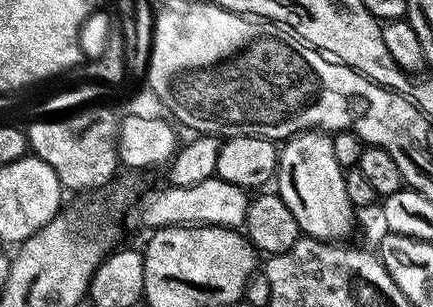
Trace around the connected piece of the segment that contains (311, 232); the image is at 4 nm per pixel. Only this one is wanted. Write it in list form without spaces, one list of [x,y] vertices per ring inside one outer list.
[[[312,130],[309,132],[298,132],[296,136],[288,136],[286,137],[285,143],[287,145],[282,145],[279,148],[279,171],[277,173],[277,185],[279,184],[279,188],[277,188],[277,195],[285,202],[285,206],[289,206],[289,210],[293,214],[293,218],[297,218],[297,226],[299,227],[300,233],[304,237],[310,238],[312,240],[325,240],[328,242],[339,242],[344,238],[343,236],[347,236],[351,232],[351,227],[355,224],[355,208],[351,205],[351,192],[347,189],[347,180],[345,177],[345,170],[339,163],[337,162],[337,154],[333,154],[333,139],[328,133],[320,132],[318,130]]]

